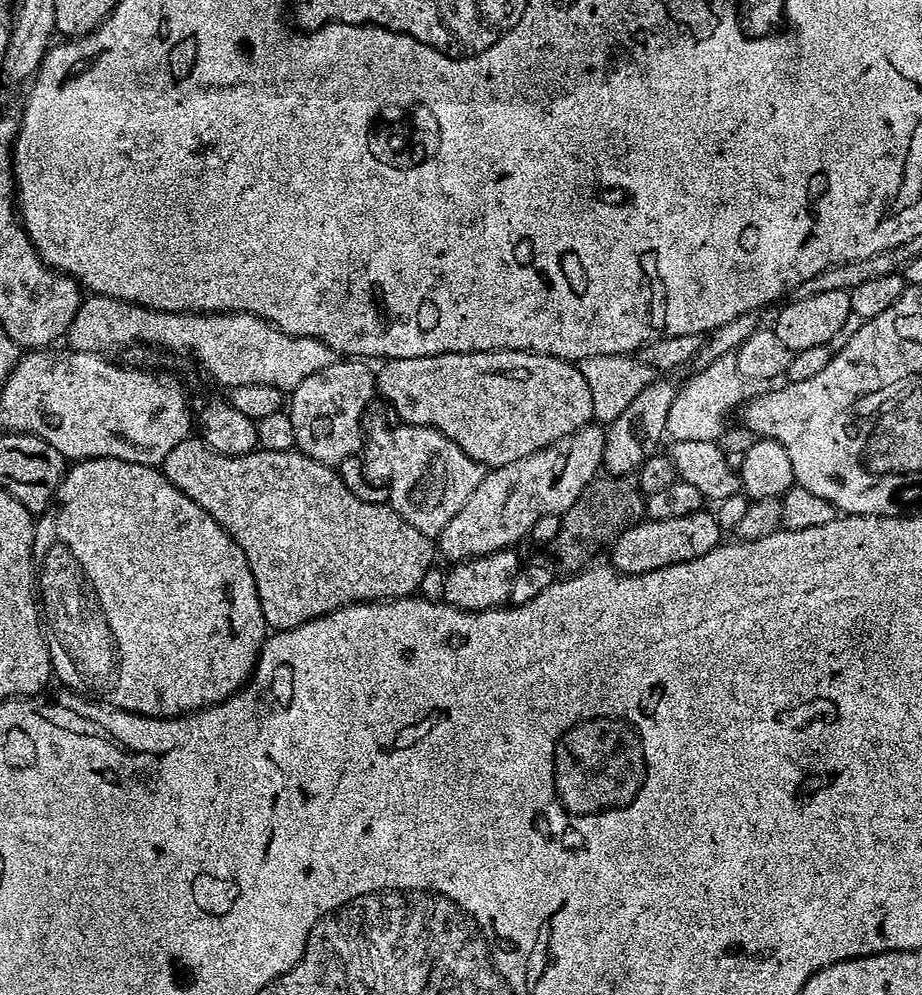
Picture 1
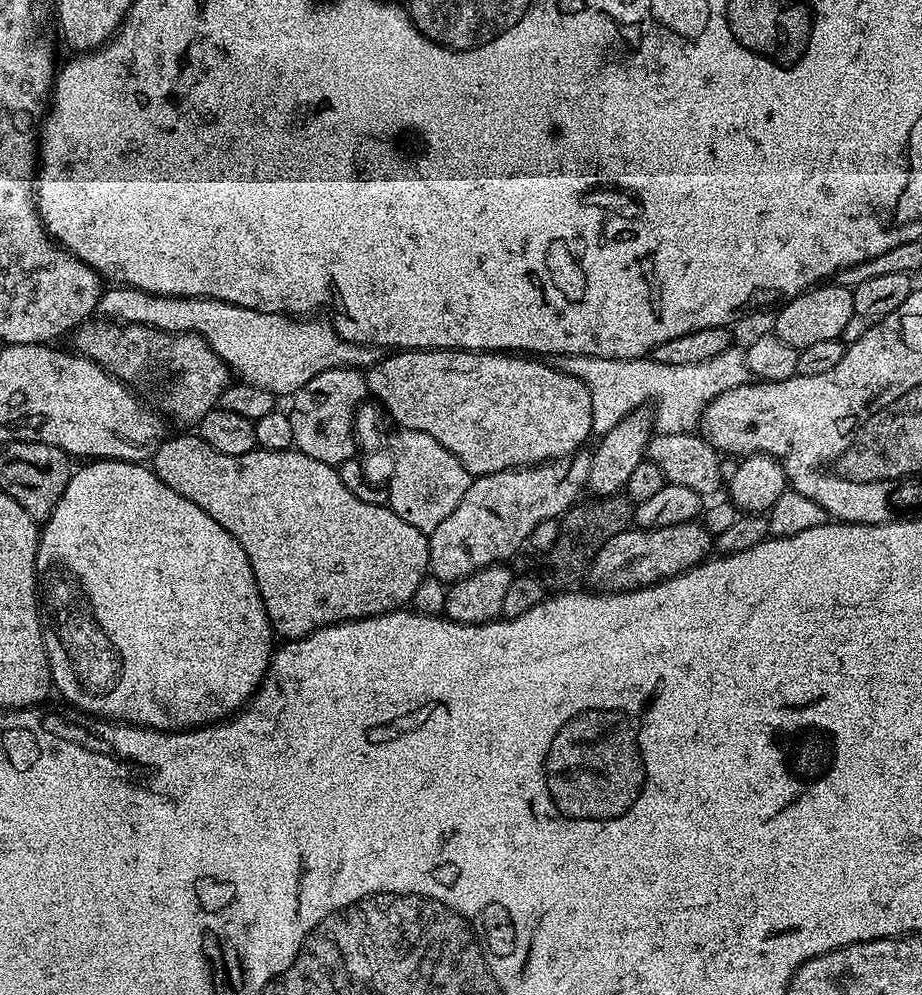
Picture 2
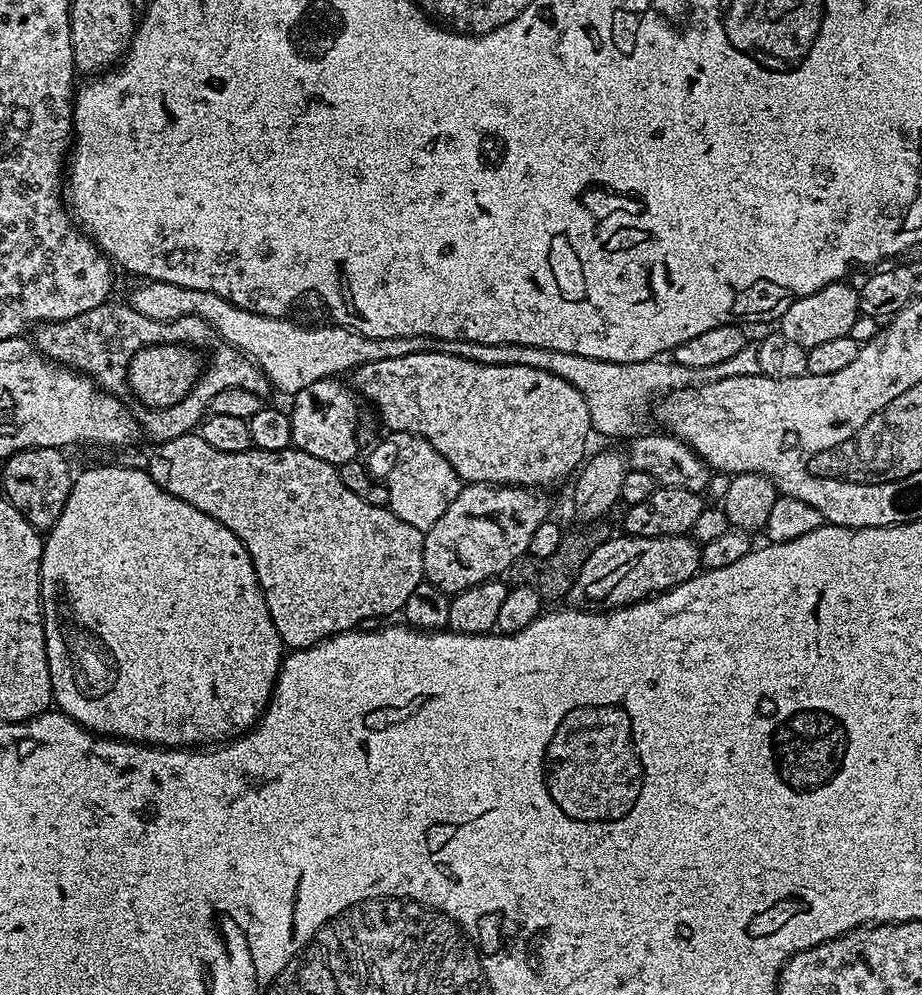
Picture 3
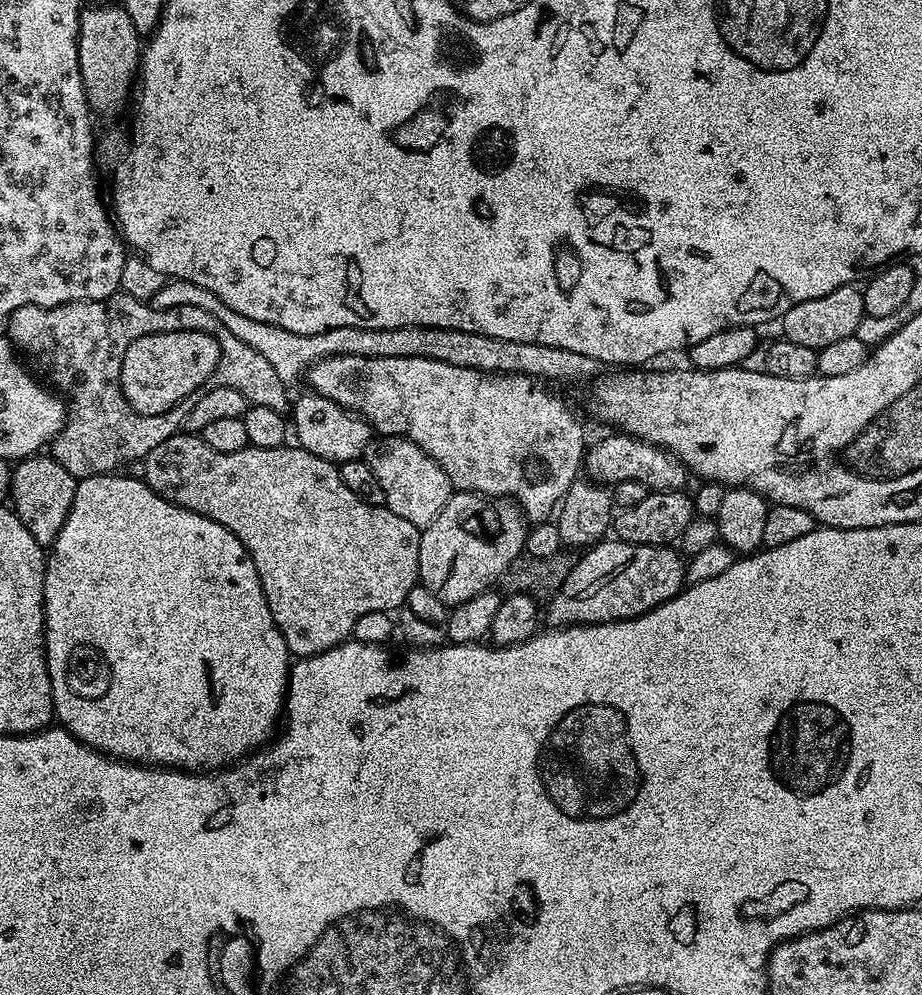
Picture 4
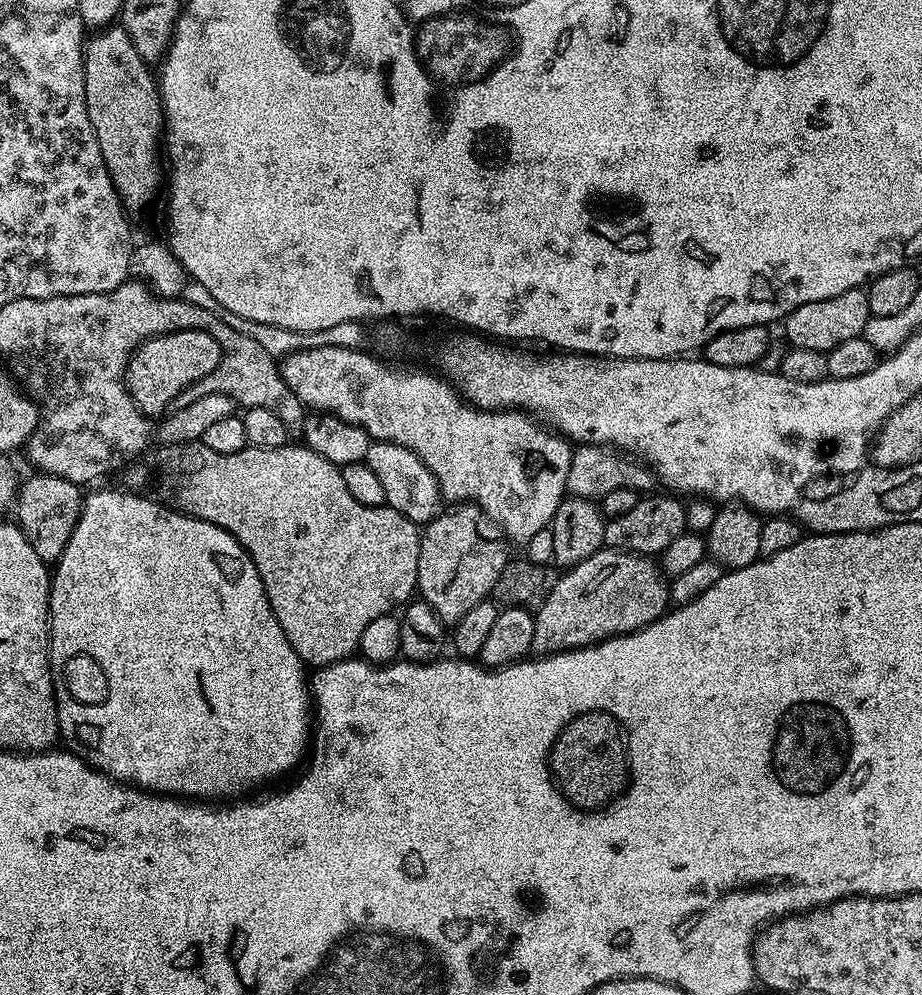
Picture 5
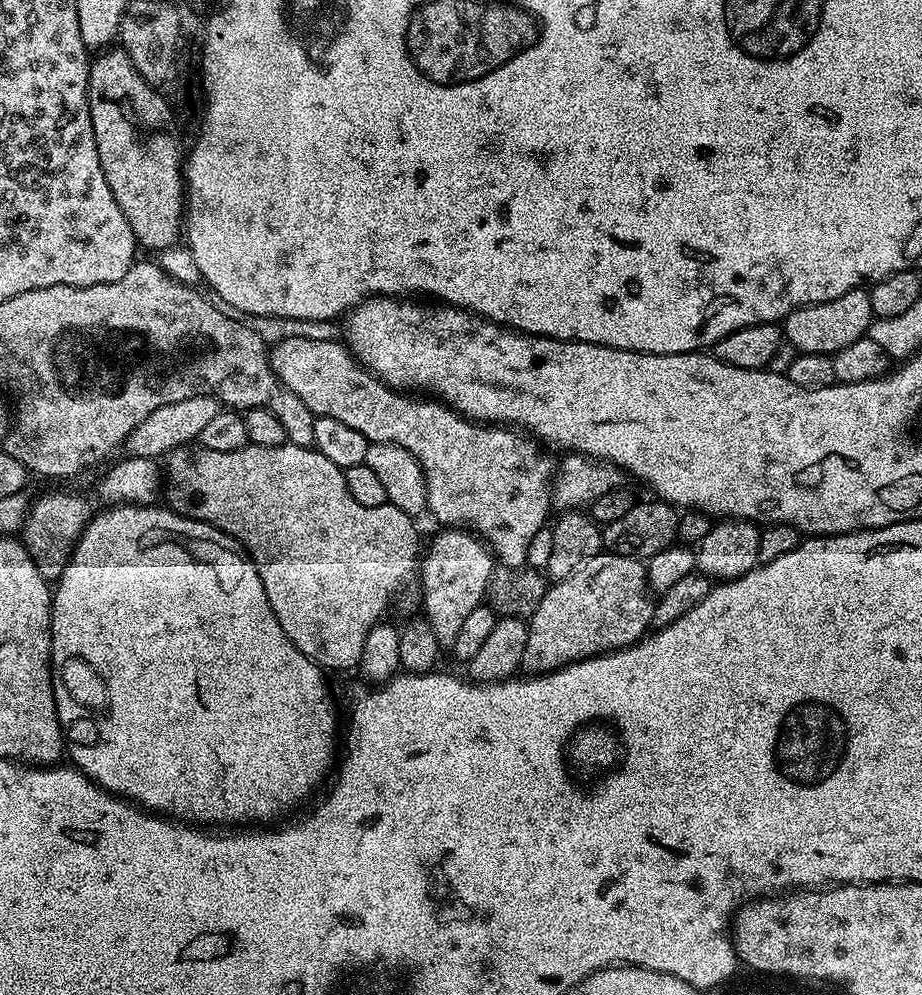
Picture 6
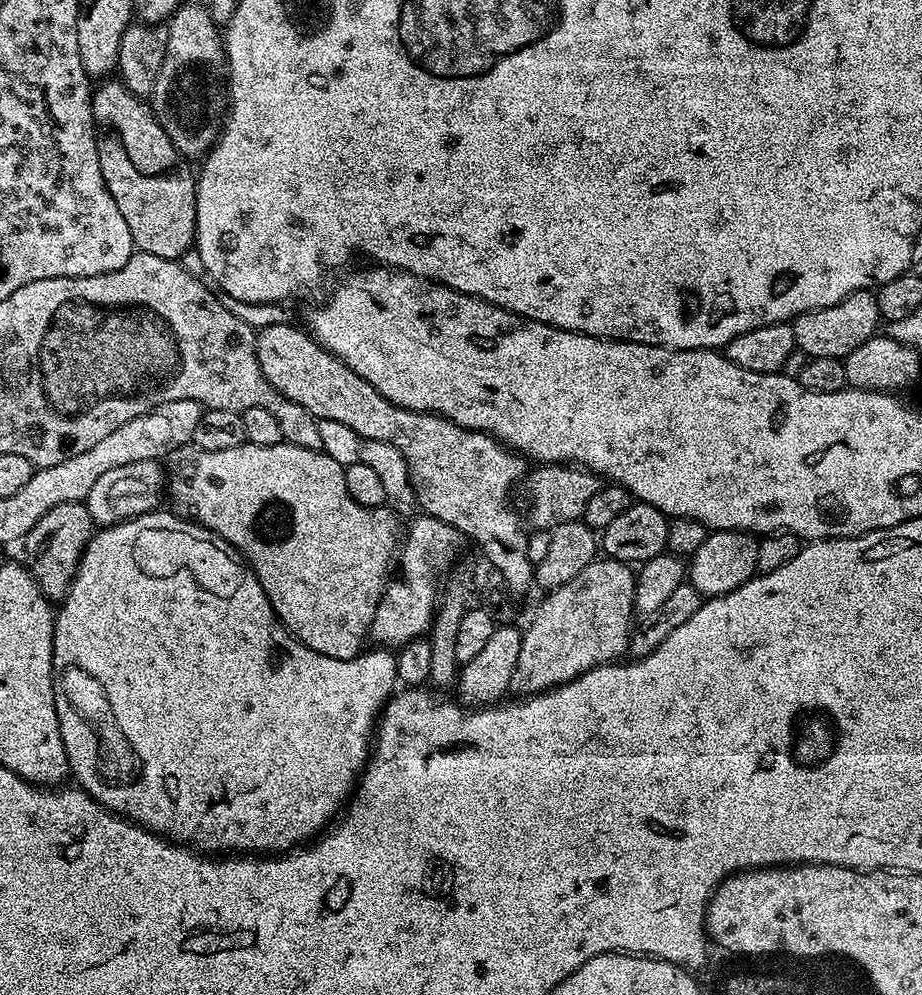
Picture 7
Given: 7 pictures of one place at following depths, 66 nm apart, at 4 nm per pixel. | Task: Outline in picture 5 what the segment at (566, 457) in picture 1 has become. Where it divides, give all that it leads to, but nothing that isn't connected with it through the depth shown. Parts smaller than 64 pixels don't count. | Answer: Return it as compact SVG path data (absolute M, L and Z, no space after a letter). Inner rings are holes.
M460 502L447 512L441 511L423 529L420 538L420 553L418 554L418 578L416 586L419 599L438 613L445 625L454 626L478 602L489 599L492 587L498 582L498 574L510 562L508 556L509 541L504 535L504 529L485 514L474 502Z

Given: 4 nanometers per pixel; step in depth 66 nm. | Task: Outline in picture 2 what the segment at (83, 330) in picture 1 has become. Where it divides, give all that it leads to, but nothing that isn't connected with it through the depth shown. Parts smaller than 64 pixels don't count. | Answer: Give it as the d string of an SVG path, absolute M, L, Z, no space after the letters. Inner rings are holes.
M112 286L109 290L101 291L98 312L105 321L121 324L144 324L147 328L156 328L159 332L193 332L198 334L222 358L233 373L236 372L245 384L262 386L262 390L270 390L278 398L295 396L310 378L335 368L358 368L367 370L381 359L381 349L367 344L355 344L336 333L331 323L316 318L293 318L282 312L260 312L242 306L234 306L221 300L207 300L205 296L154 296L151 292L143 292L127 286Z

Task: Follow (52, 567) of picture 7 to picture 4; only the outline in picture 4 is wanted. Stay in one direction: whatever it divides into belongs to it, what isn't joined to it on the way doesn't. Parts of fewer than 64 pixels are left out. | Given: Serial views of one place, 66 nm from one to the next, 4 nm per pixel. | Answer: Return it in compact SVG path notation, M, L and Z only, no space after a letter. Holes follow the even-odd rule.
M48 454L27 457L13 467L11 507L18 519L26 526L26 530L34 534L40 545L50 546L58 538L70 514L77 483L77 477L70 475L66 466L62 466Z

